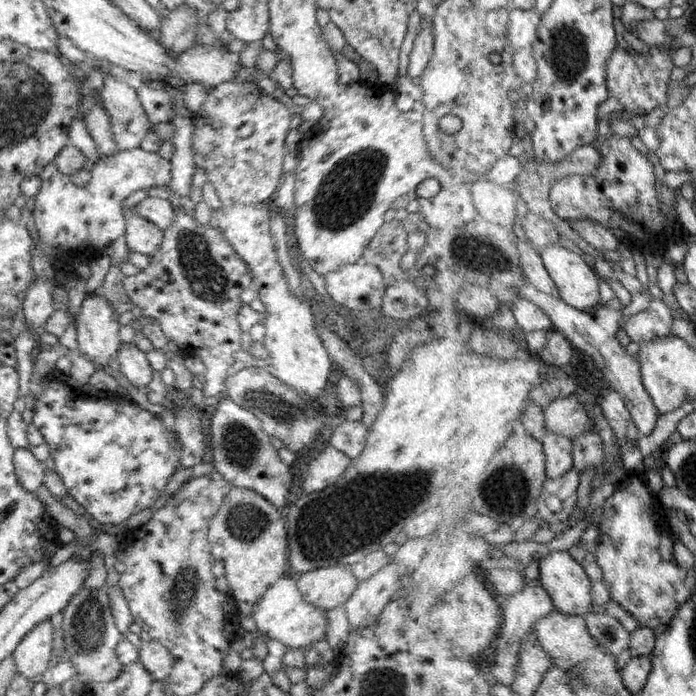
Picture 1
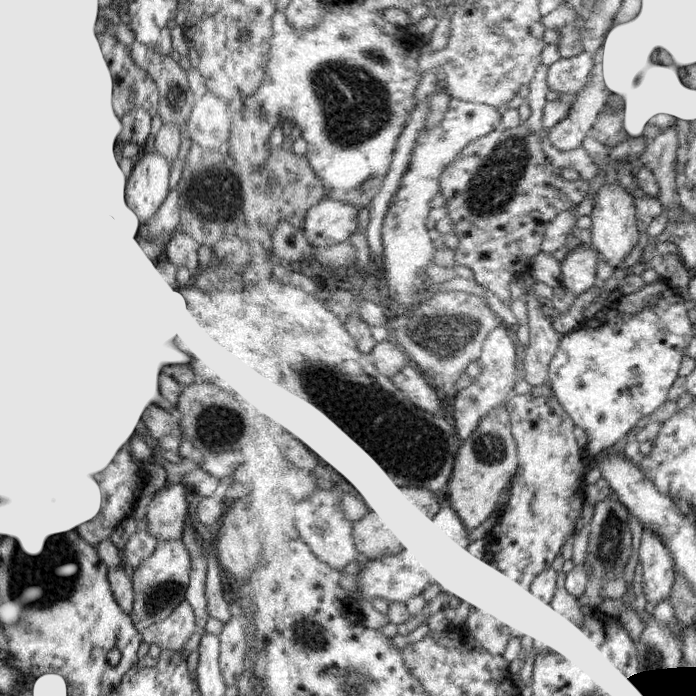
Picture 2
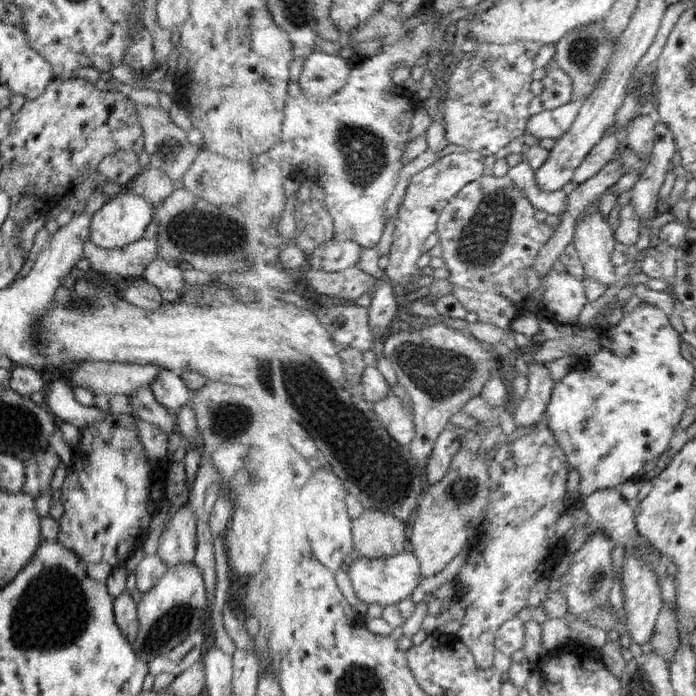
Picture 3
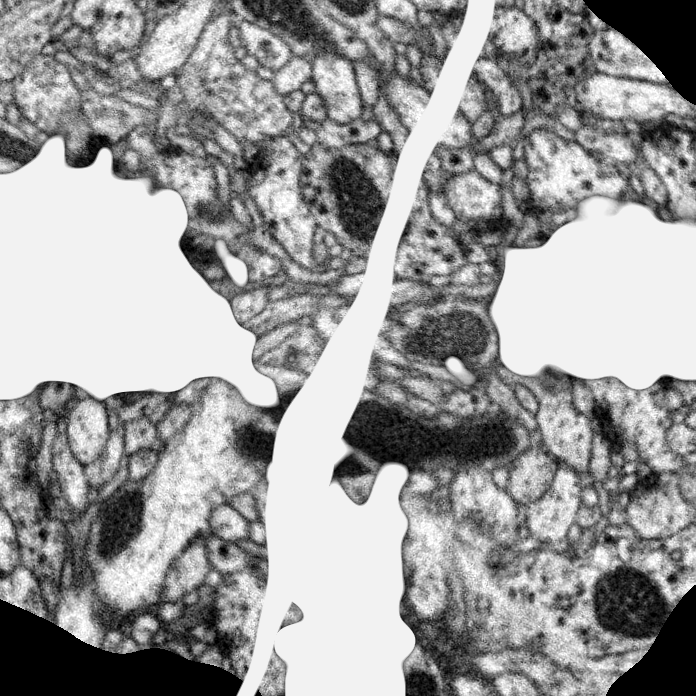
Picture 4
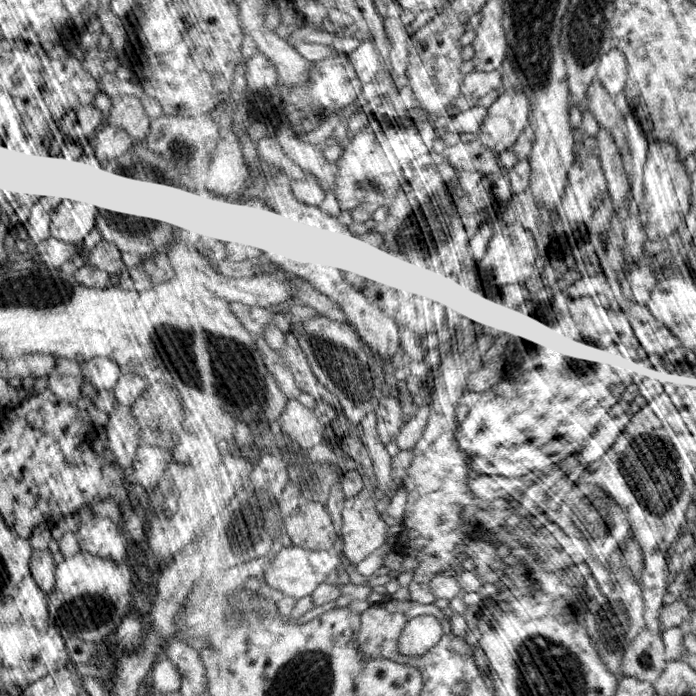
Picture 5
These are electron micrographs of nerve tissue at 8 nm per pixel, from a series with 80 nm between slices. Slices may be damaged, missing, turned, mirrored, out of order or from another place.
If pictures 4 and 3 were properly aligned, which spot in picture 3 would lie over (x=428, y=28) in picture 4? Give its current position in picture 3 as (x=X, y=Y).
(x=666, y=175)

